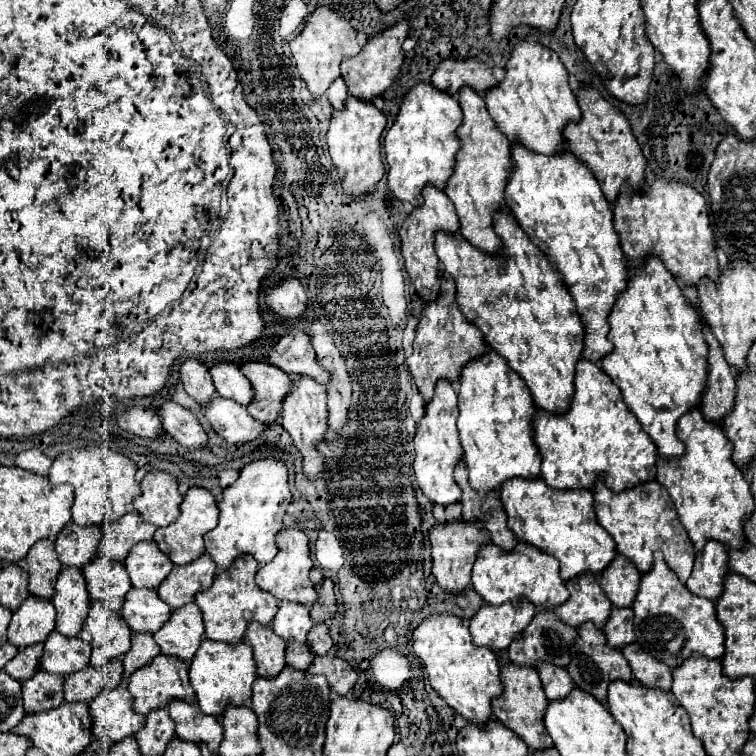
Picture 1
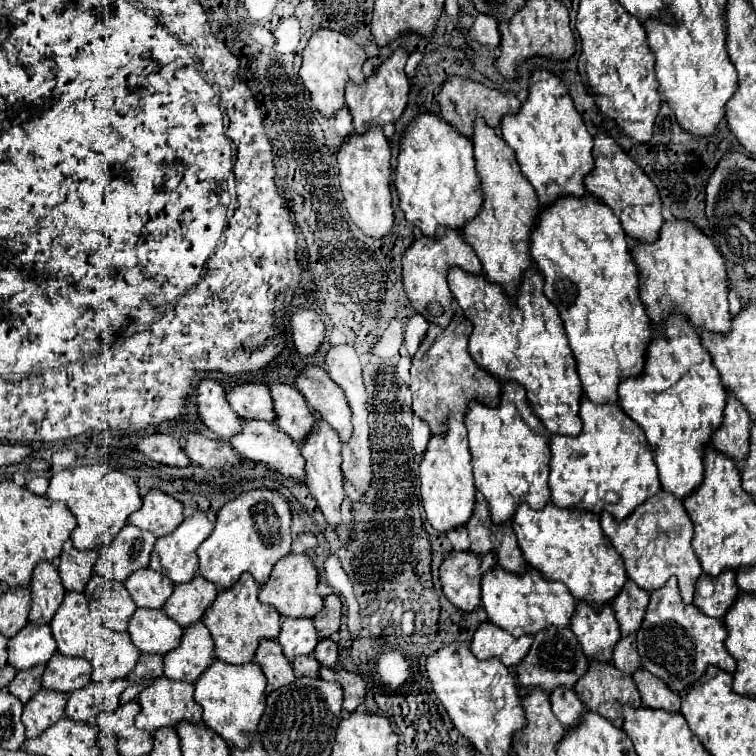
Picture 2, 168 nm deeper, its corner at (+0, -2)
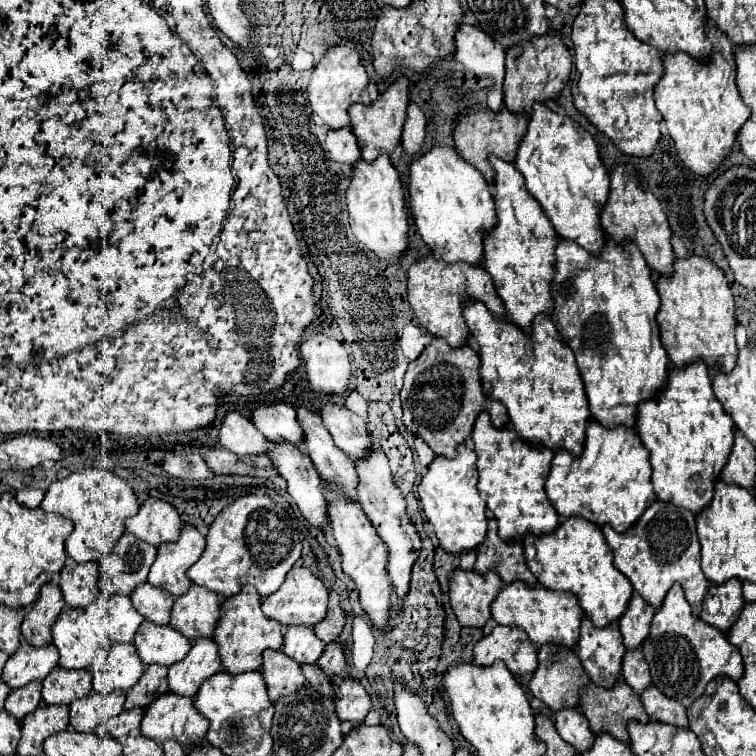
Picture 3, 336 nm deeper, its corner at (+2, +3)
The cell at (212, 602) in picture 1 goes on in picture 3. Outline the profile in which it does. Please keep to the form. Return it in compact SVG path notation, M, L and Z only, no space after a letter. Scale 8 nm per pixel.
M250 585L242 587L242 591L222 603L220 609L220 621L214 631L214 643L218 645L218 655L222 659L224 671L238 675L246 671L258 671L262 665L262 651L266 649L278 649L284 643L282 637L282 625L278 621L270 621L262 609L260 609L260 597L258 591Z

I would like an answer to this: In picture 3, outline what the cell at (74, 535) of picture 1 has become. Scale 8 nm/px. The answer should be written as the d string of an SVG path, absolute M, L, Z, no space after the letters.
M68 559L60 573L60 589L68 607L88 607L98 597L98 563L90 561L90 565L78 565Z

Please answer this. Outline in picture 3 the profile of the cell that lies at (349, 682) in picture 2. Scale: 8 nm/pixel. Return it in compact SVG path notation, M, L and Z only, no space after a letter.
M334 677L332 679L332 687L336 691L336 715L338 719L344 723L350 723L352 729L356 729L358 725L364 723L368 711L372 709L372 701L370 695L366 693L366 689L360 685L360 681L356 679L342 679L342 677Z

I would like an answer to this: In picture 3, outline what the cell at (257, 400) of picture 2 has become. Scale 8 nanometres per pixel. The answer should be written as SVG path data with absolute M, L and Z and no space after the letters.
M272 403L268 407L258 407L252 413L254 425L272 443L304 443L304 431L296 419L296 409L284 403Z

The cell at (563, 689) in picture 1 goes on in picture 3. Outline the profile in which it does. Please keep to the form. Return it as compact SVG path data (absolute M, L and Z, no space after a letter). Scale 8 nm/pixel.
M564 709L556 715L556 731L560 737L570 743L576 753L584 753L592 747L594 735L590 733L590 727L586 725L586 717L578 713L578 709Z

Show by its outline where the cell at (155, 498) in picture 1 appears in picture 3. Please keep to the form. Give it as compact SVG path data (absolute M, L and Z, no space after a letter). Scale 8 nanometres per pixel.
M148 499L142 503L140 511L126 519L126 533L132 533L144 543L154 547L170 541L178 541L182 521L178 511L160 499Z

